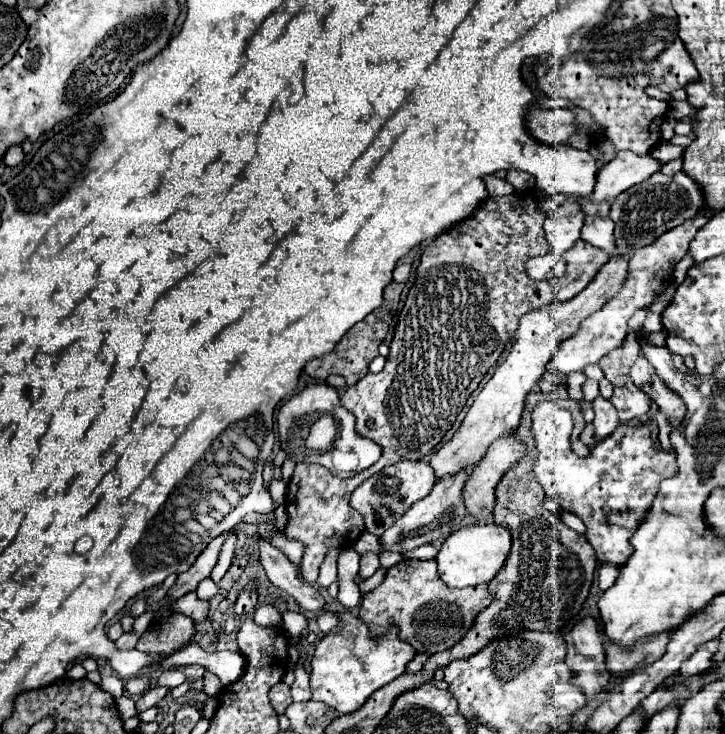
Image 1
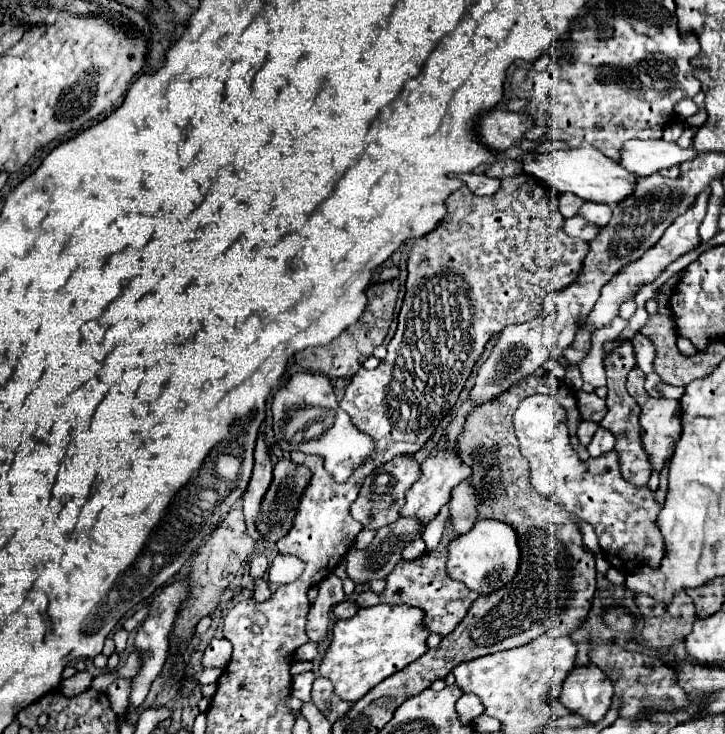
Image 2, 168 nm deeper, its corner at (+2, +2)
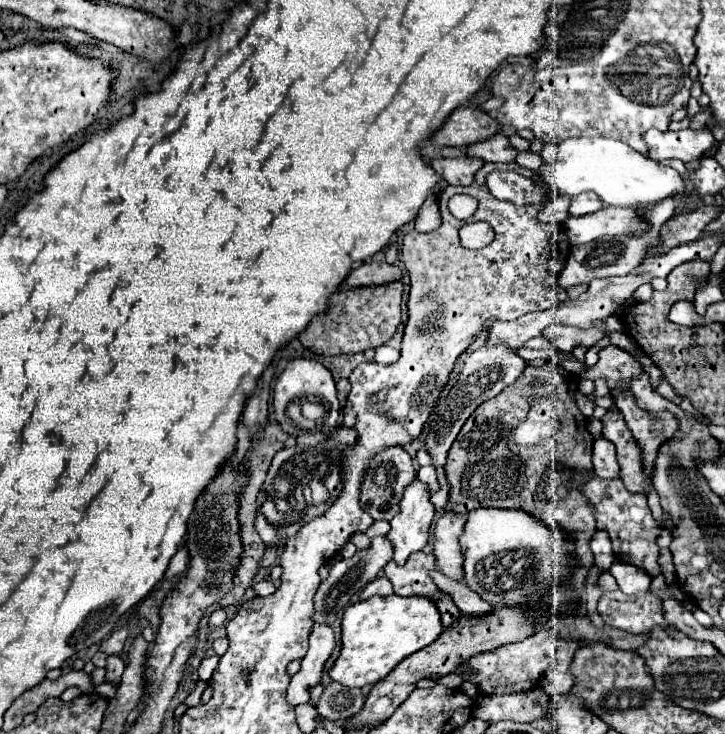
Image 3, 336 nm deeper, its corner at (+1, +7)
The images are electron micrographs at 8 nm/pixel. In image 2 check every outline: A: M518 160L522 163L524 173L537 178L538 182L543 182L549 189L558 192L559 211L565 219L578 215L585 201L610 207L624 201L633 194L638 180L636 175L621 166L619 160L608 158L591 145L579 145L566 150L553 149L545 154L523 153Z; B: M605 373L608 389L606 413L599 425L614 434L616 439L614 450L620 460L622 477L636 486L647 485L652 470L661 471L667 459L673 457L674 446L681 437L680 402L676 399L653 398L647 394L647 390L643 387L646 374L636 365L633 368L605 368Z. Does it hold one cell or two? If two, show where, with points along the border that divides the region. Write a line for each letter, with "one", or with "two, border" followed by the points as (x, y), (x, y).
A: two, border (558, 193), (573, 193), (585, 200)
B: two, border (632, 368), (626, 375), (626, 391), (640, 408), (639, 424), (642, 445), (653, 469)

